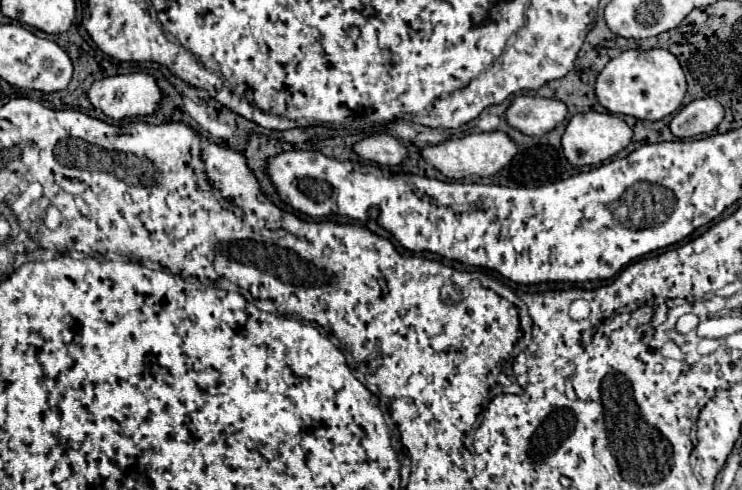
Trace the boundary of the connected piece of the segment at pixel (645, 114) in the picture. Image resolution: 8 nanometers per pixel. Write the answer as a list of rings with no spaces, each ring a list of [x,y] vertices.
[[[625,50],[601,70],[597,76],[595,94],[599,104],[611,114],[629,114],[641,120],[661,120],[681,106],[687,94],[687,80],[679,60],[669,50]]]

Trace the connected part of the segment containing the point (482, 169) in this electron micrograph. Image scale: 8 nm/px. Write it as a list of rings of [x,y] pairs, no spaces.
[[[495,130],[495,132],[469,134],[469,136],[463,136],[457,140],[447,140],[437,146],[427,146],[421,152],[423,152],[423,158],[429,164],[433,164],[437,170],[441,170],[447,178],[461,180],[461,178],[469,178],[473,174],[481,176],[481,178],[497,174],[513,160],[513,156],[517,154],[517,144],[509,134]]]

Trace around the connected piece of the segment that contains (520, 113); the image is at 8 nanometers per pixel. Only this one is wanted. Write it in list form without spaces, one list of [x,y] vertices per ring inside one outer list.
[[[517,96],[507,110],[507,122],[529,134],[543,136],[561,124],[567,116],[567,106],[561,100],[537,98],[537,96]]]

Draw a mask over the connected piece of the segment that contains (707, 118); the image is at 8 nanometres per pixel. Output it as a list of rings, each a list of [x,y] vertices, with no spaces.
[[[713,98],[693,100],[671,120],[671,132],[677,138],[691,138],[713,132],[723,120],[723,106]]]

